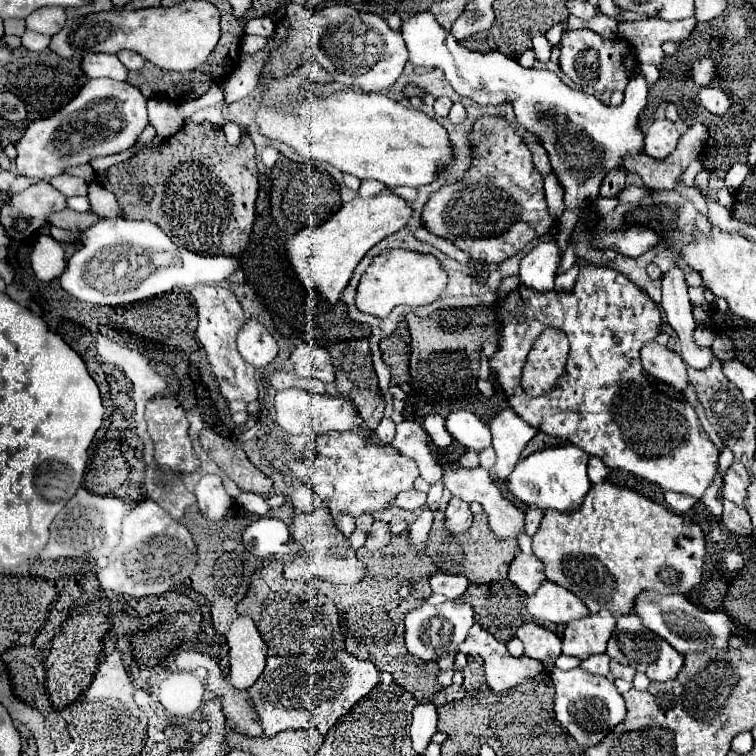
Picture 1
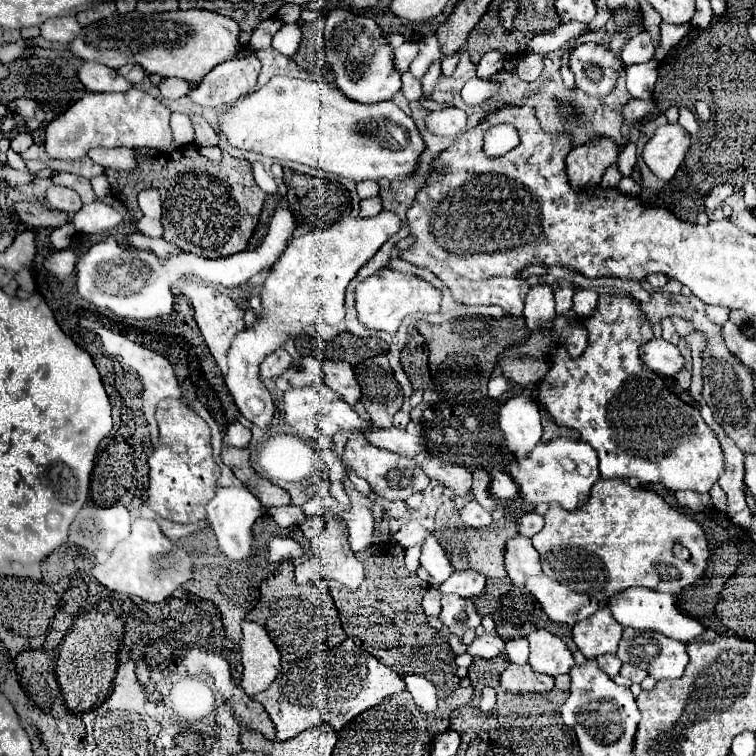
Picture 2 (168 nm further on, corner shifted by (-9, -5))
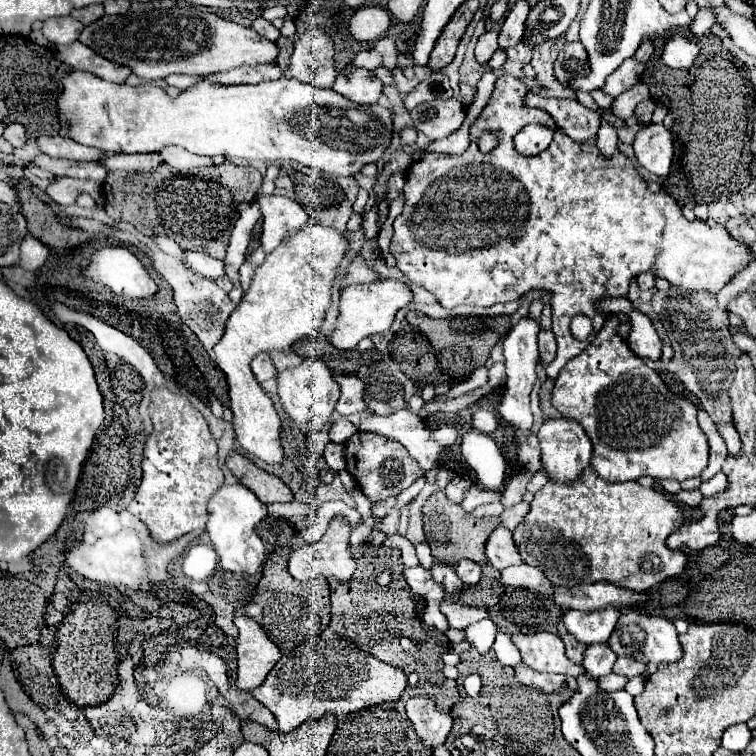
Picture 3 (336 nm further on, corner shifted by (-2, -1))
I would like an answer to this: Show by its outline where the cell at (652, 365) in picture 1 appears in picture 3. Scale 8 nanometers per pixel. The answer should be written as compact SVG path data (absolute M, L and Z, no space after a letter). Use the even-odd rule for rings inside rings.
M630 308L626 314L632 320L632 332L630 332L628 344L634 350L634 354L638 354L640 358L648 358L648 360L660 360L662 358L662 340L656 334L650 318L634 308Z

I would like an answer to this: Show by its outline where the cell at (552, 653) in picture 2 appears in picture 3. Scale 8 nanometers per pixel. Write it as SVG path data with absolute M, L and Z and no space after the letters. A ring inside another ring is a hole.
M514 634L512 640L520 648L522 662L538 672L558 672L566 676L578 676L584 672L582 666L576 666L566 658L564 642L556 634Z

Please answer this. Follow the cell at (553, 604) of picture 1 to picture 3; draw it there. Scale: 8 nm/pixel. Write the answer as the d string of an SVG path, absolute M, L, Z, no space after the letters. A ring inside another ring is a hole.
M520 564L520 566L510 566L502 570L502 584L510 588L534 588L534 584L542 578L542 570L536 570L534 566Z

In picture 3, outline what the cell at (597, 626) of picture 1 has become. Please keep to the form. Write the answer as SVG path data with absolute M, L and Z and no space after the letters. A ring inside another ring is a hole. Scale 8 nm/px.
M612 606L606 610L594 610L594 612L582 612L582 610L568 610L564 614L564 626L566 630L582 644L596 644L596 642L608 642L620 612Z

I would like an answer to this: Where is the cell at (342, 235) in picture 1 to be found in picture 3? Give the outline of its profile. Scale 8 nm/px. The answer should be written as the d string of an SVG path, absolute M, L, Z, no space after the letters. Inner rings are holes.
M302 224L296 234L288 236L282 246L270 252L256 274L238 308L226 322L226 332L214 346L216 364L224 372L230 394L230 410L234 414L234 432L240 446L268 462L280 464L284 460L280 446L280 418L272 400L262 392L252 376L250 362L260 352L286 350L296 340L314 338L324 324L332 302L332 282L348 252L346 232L334 226Z

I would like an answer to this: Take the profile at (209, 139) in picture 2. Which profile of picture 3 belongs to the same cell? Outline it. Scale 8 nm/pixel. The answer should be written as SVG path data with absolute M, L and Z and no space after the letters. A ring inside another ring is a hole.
M178 6L168 10L128 12L122 16L104 14L100 20L86 26L78 40L90 46L96 54L128 66L144 80L158 80L168 74L204 76L242 64L268 64L278 56L278 46L260 38L252 28L244 28L236 22L200 12L196 8Z

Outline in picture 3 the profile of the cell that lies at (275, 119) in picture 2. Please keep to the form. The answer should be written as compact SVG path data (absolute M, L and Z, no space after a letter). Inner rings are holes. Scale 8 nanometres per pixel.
M80 70L70 72L62 84L64 90L56 102L56 110L60 124L70 126L66 136L84 146L94 146L106 152L158 152L166 144L174 144L200 156L222 154L228 158L264 162L290 160L334 176L356 176L364 164L376 164L382 158L394 134L390 108L380 104L358 106L332 88L318 88L294 78L242 86L212 86L210 82L198 82L196 86L184 90L178 98L170 98L154 84L146 84L146 90L140 92L128 84L114 84Z

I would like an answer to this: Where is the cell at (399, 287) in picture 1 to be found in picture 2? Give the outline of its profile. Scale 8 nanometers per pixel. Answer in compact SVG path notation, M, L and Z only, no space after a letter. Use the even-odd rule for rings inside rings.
M379 270L373 276L365 278L355 288L355 308L359 322L369 330L383 330L383 332L397 332L401 320L413 312L439 312L441 292L435 290L429 282L421 280L419 276L393 272L393 270Z

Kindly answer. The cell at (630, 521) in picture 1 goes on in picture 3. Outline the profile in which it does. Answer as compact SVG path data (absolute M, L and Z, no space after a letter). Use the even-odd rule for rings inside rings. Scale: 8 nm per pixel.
M588 466L574 486L548 482L534 494L528 516L514 530L514 542L522 560L538 566L554 586L580 586L606 580L634 592L646 592L648 588L682 574L688 562L686 554L666 548L666 538L682 524L682 510L662 492L644 488L638 482L606 482Z

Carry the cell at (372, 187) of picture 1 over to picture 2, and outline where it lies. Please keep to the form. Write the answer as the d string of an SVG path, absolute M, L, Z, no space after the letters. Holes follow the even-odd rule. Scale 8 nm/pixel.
M379 196L367 198L367 200L361 202L361 210L359 210L359 216L361 216L361 218L377 216L377 212L381 212L381 198L379 198Z

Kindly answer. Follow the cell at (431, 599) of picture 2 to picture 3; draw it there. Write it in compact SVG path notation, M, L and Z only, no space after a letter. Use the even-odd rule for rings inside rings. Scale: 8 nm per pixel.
M436 600L426 602L426 606L424 606L424 620L426 620L428 624L436 626L440 632L446 632L446 628L448 628L448 620L446 620L446 616L440 612L440 602L436 602Z

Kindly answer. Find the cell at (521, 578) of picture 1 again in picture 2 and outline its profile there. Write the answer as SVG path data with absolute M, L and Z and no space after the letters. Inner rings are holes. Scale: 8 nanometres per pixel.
M518 535L505 544L505 570L515 586L523 586L525 578L531 574L541 574L539 554L533 548L531 540Z

